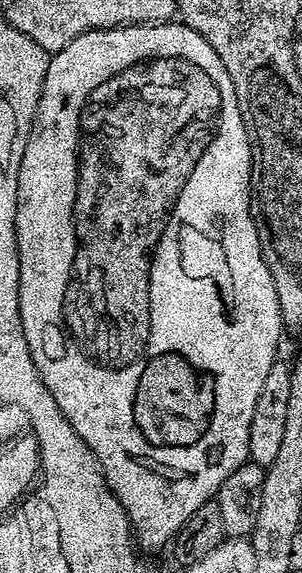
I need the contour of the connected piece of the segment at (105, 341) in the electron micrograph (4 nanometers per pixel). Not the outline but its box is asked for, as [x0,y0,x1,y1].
[16,21,284,551]

